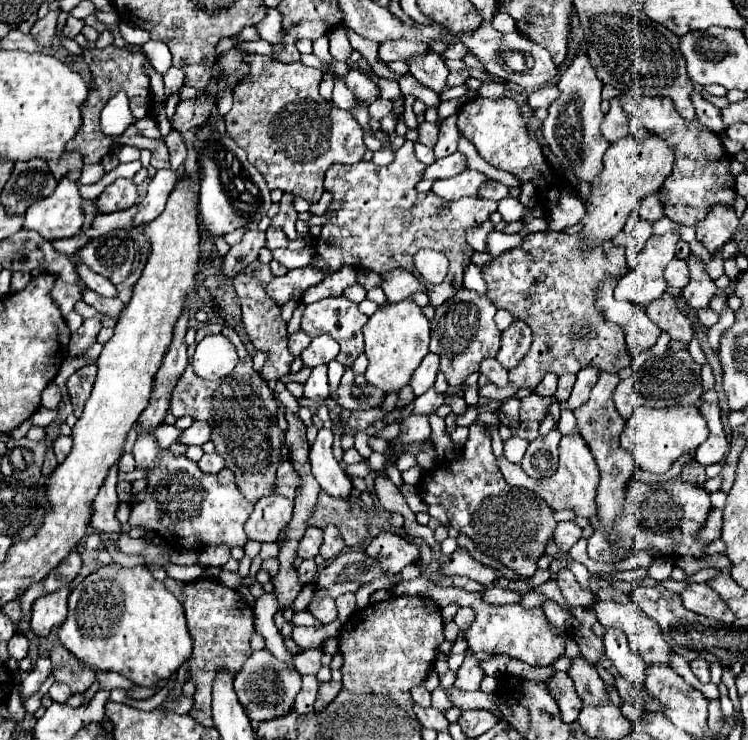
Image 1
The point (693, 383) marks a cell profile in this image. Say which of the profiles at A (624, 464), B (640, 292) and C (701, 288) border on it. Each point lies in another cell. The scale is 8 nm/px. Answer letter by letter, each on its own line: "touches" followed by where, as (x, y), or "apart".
A: touches (614, 404)
B: apart
C: apart

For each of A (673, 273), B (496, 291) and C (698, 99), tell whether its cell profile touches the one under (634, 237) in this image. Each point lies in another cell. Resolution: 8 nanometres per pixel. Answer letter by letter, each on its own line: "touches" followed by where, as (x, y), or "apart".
A: apart
B: touches (625, 257)
C: apart

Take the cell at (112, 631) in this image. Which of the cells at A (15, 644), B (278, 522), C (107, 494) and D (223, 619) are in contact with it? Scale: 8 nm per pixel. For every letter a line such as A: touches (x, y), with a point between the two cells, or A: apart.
A: apart
B: apart
C: apart
D: touches (184, 615)

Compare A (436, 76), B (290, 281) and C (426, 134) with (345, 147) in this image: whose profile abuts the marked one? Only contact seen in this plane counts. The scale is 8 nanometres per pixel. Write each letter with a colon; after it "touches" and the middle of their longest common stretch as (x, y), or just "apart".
A: apart
B: touches (335, 163)
C: apart

